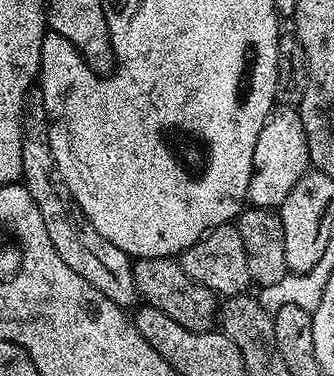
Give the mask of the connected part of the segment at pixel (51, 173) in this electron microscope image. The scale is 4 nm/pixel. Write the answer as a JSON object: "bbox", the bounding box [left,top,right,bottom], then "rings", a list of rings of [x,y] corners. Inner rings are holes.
{"bbox":[22,111,138,309],"rings":[[[29,111],[23,125],[22,183],[30,198],[34,198],[38,214],[42,214],[42,222],[46,222],[46,234],[50,234],[50,242],[54,242],[54,250],[58,250],[62,262],[66,262],[70,270],[86,278],[86,282],[90,282],[94,290],[106,294],[106,298],[110,298],[110,302],[114,302],[119,308],[131,309],[137,303],[135,300],[138,300],[132,269],[133,257],[118,250],[114,242],[106,242],[106,238],[102,238],[102,234],[94,230],[78,202],[70,194],[70,186],[62,178],[60,167],[54,162],[54,150],[48,137],[50,121],[43,111]]]}

